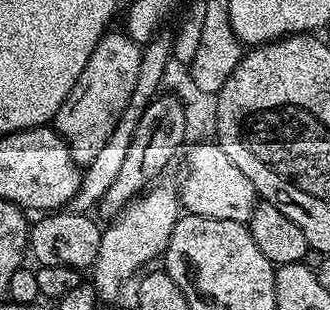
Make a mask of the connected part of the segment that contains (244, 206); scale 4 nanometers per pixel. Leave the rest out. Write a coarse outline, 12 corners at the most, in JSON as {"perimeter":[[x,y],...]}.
{"perimeter":[[216,142],[188,150],[190,215],[248,224],[259,196]]}

